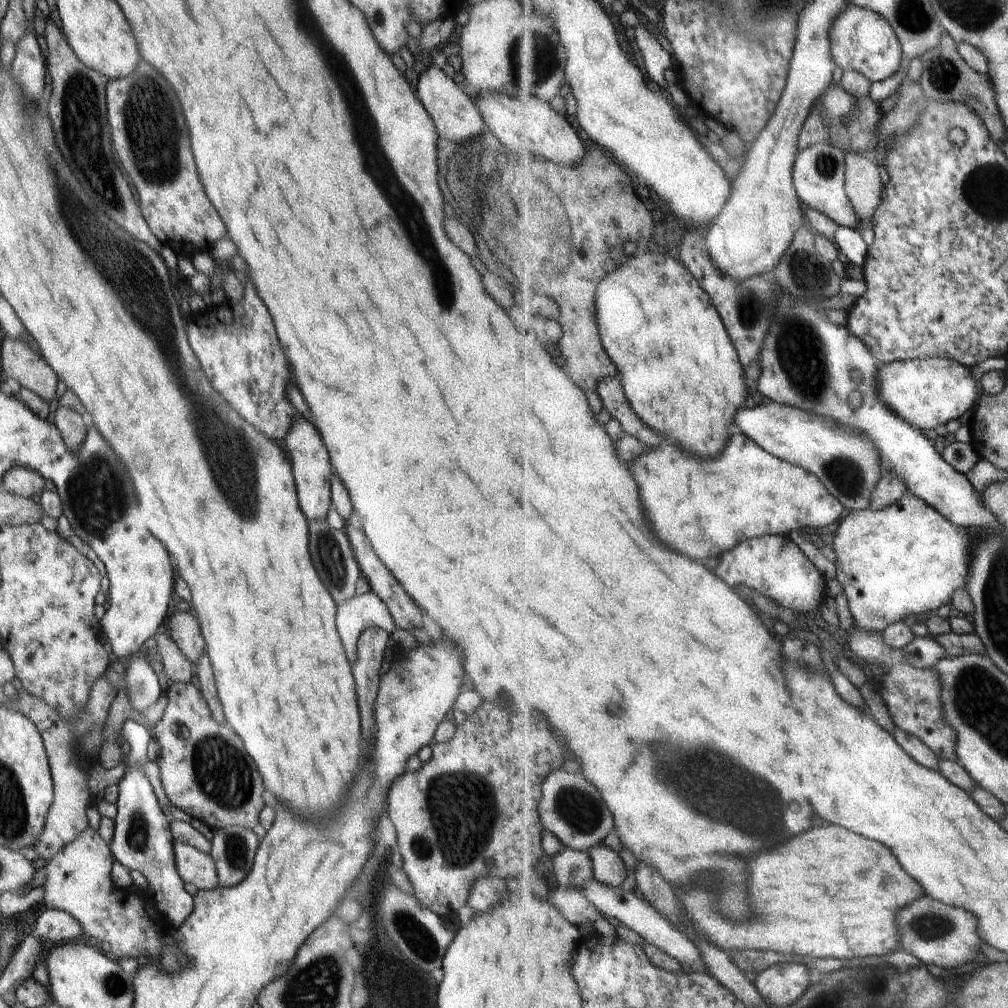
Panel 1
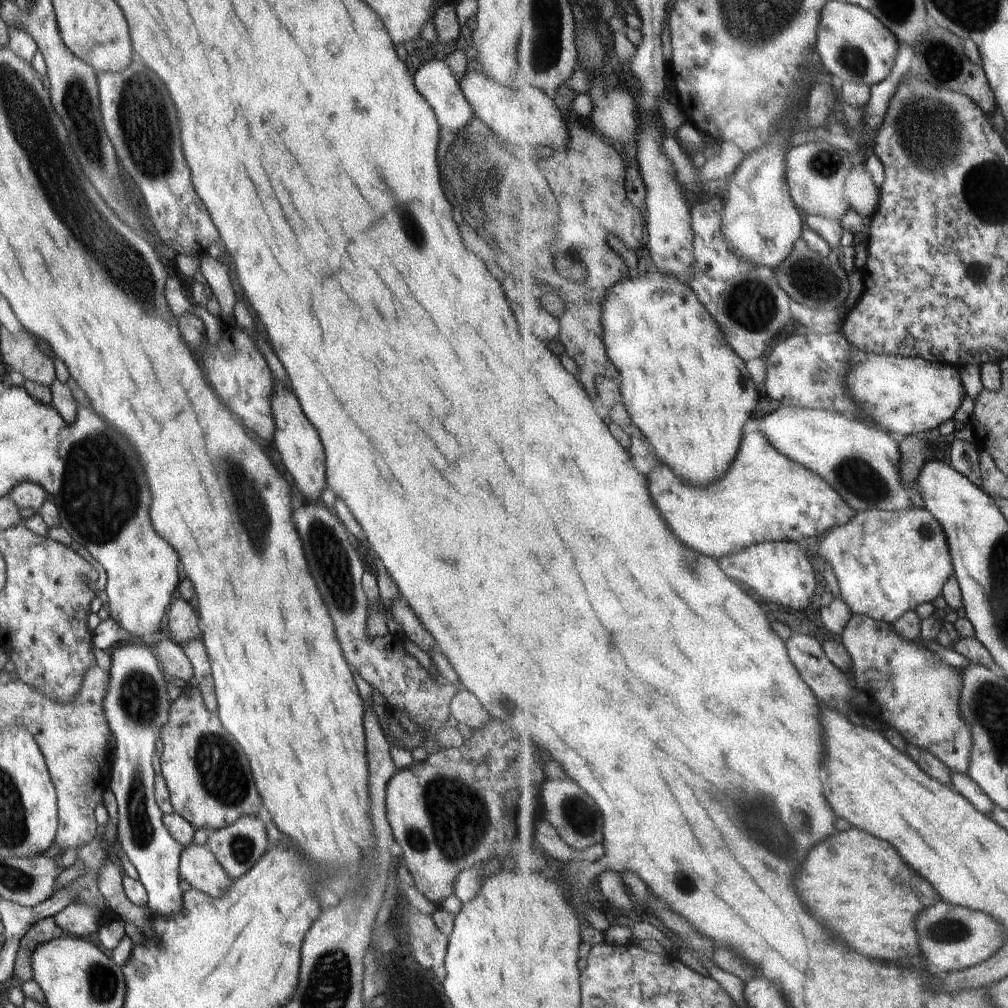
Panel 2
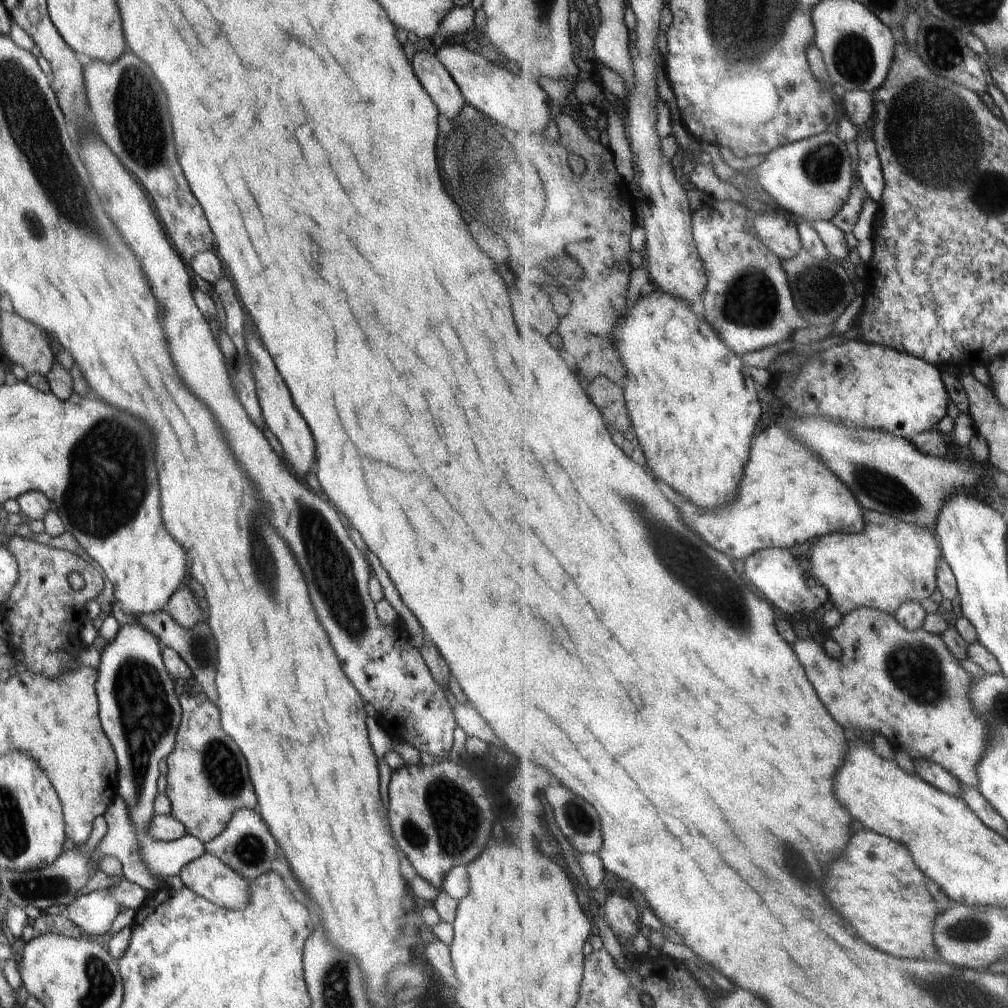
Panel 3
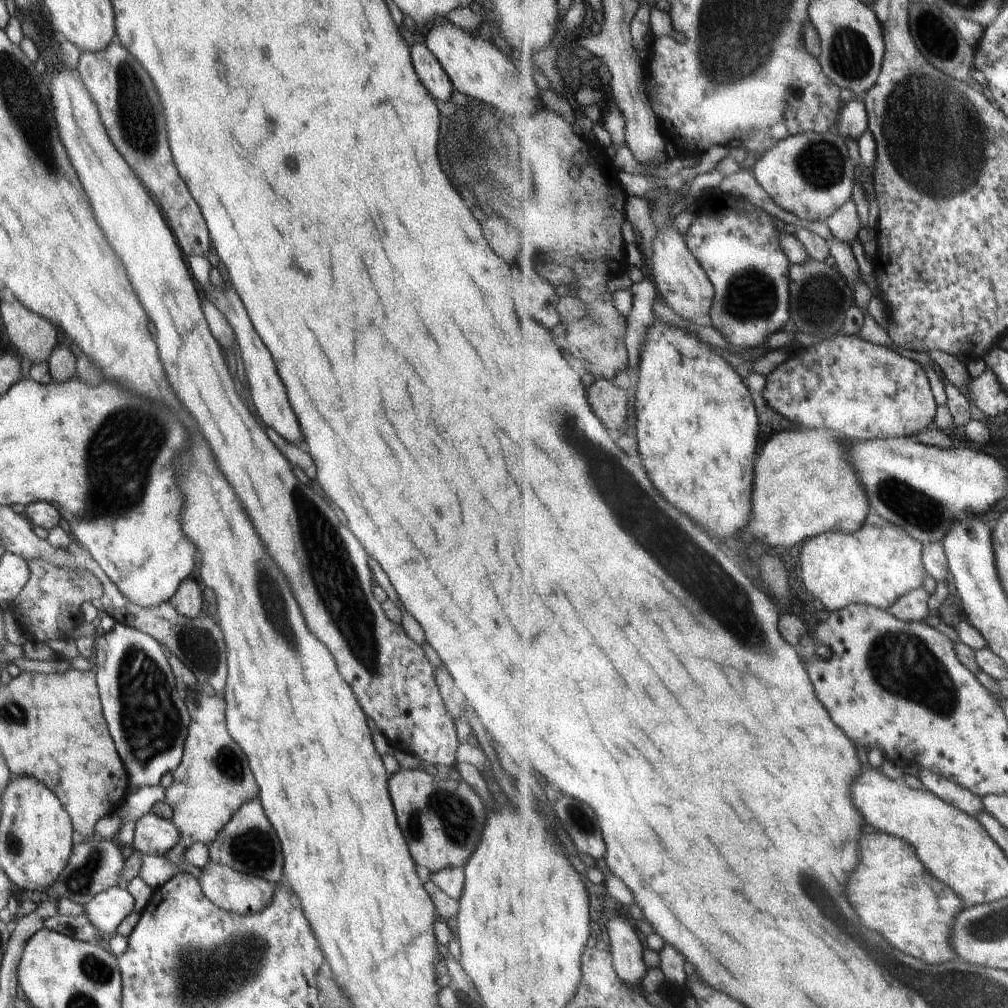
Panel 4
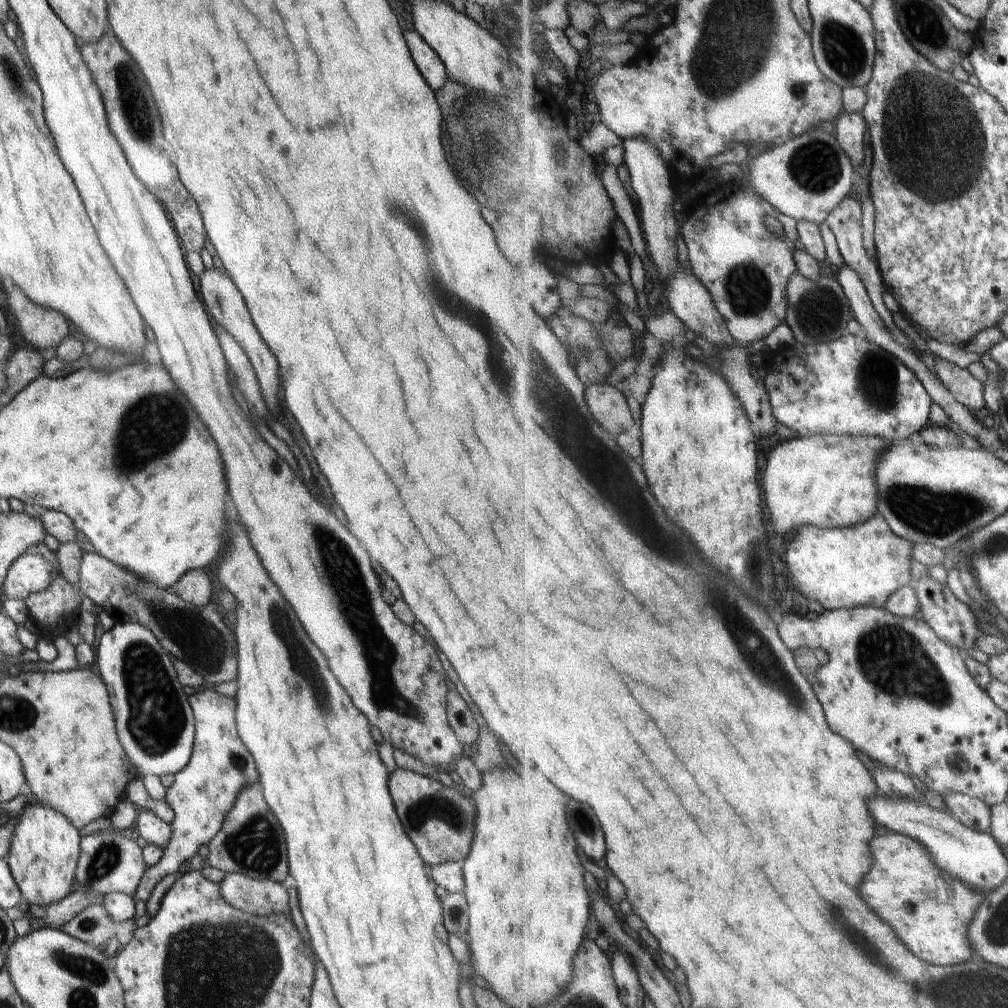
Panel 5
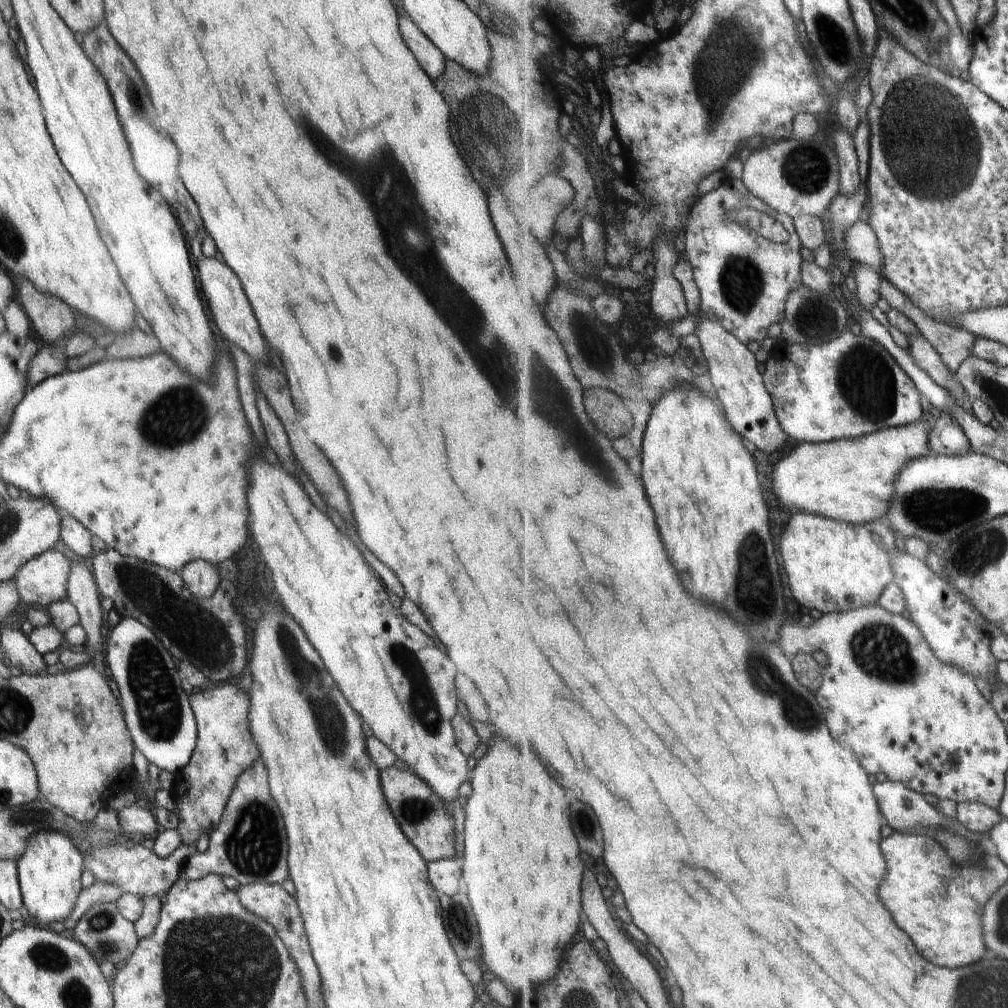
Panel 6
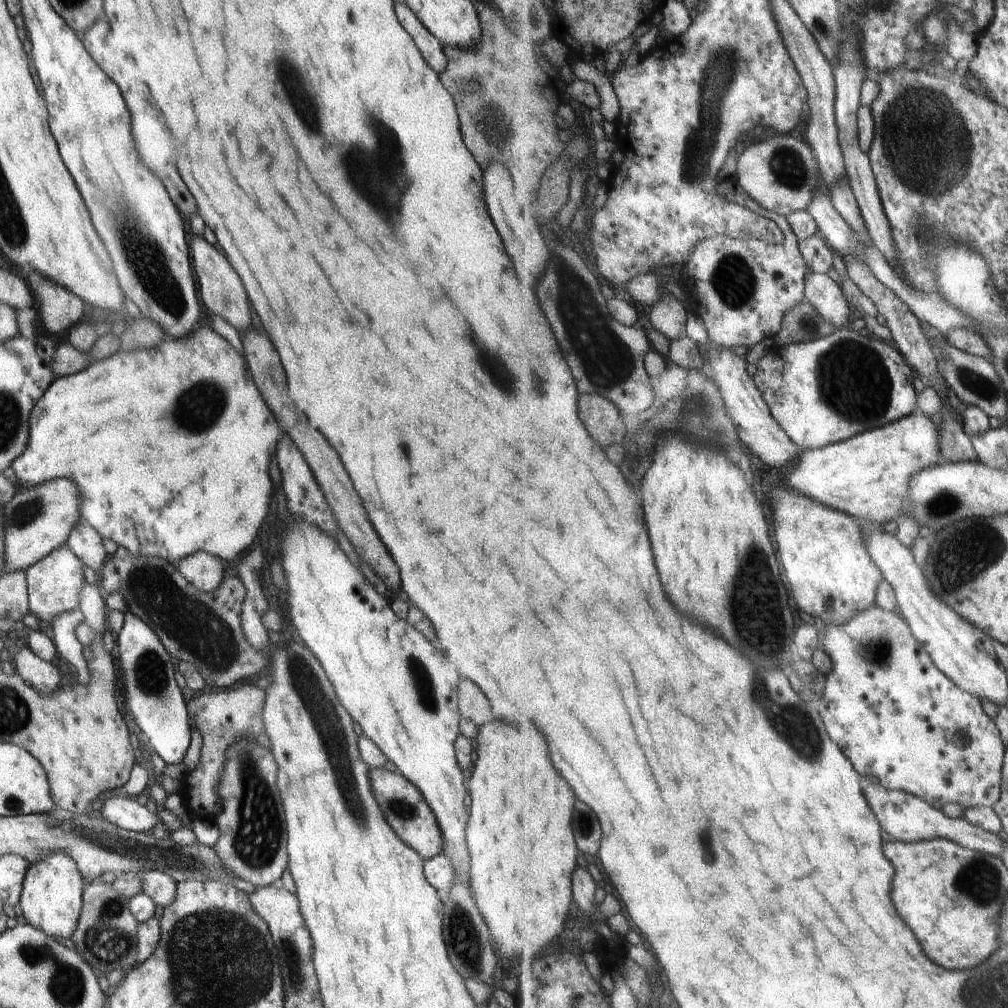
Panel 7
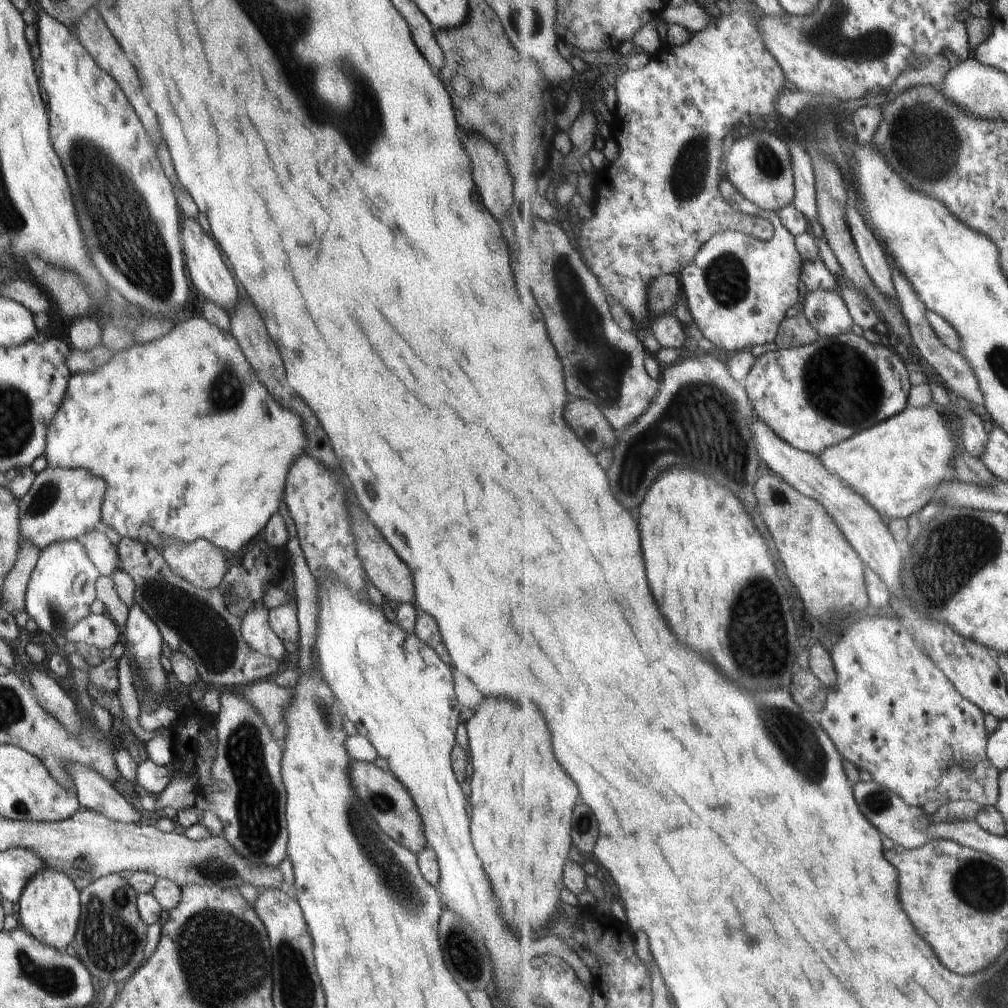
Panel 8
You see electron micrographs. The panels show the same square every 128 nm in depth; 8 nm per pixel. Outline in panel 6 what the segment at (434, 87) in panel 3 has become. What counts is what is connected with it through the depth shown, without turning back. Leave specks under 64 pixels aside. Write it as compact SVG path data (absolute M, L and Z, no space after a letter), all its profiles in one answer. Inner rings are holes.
M398 14L402 38L421 64L424 72L435 81L445 71L445 56L406 14Z

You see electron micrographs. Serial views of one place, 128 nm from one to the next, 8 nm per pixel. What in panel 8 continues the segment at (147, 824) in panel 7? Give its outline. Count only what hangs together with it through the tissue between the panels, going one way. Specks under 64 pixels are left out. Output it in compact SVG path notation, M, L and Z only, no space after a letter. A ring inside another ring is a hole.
M68 763L67 773L73 780L76 798L84 809L106 815L121 823L138 823L140 813L114 789L114 785L93 768L80 763Z

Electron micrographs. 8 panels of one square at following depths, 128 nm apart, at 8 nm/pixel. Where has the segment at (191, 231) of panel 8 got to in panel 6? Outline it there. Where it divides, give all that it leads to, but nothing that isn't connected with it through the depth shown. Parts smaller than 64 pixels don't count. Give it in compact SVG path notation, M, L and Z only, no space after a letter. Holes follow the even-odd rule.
M202 254L197 260L198 266L198 280L200 280L200 290L208 302L208 308L212 312L212 318L216 322L218 328L224 334L228 341L232 341L244 352L247 352L252 358L253 362L262 361L268 362L266 356L266 342L260 334L260 326L252 314L252 308L246 300L246 294L242 290L242 284L238 280L238 276L220 260L208 257Z

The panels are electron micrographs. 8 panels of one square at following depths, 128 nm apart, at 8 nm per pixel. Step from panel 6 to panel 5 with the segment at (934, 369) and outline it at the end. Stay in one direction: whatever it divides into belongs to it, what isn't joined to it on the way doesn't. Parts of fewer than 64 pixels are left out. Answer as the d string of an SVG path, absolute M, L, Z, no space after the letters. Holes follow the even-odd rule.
M941 358L936 360L938 376L944 384L954 393L954 396L967 408L986 411L985 385L976 379L967 369L960 368L958 364Z

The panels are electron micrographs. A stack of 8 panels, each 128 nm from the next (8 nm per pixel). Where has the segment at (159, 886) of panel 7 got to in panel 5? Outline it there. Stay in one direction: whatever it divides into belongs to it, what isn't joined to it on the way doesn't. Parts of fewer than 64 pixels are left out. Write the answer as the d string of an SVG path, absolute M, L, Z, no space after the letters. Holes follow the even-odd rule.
M111 828L81 837L79 847L75 884L80 884L82 888L94 889L103 895L124 893L134 898L135 890L150 868L145 863L142 849L136 841L124 837L121 831Z

